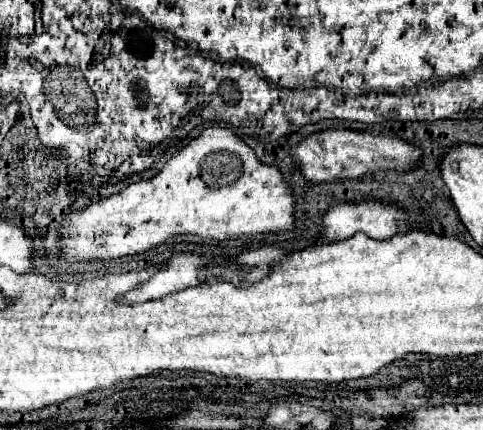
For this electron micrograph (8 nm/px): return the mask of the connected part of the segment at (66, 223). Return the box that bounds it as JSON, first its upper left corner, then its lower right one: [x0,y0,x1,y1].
[61,128,293,262]

